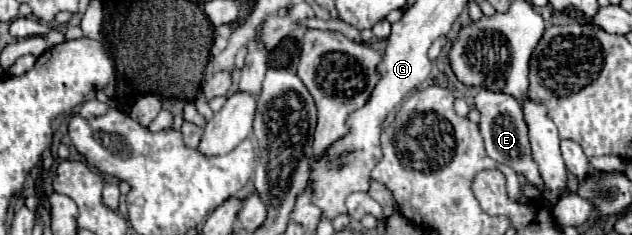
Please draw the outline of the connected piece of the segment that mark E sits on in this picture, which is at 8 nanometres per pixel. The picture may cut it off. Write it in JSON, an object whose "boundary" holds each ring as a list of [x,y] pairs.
{"boundary":[[[480,89],[476,99],[474,99],[476,109],[482,113],[480,117],[480,129],[482,129],[482,137],[484,137],[484,145],[486,145],[486,153],[502,163],[512,167],[518,175],[524,175],[528,183],[536,185],[538,189],[544,189],[544,181],[540,177],[538,165],[532,159],[532,151],[530,151],[530,141],[528,141],[528,127],[524,123],[522,117],[522,109],[518,105],[518,101],[506,93],[490,93],[488,89]]]}

